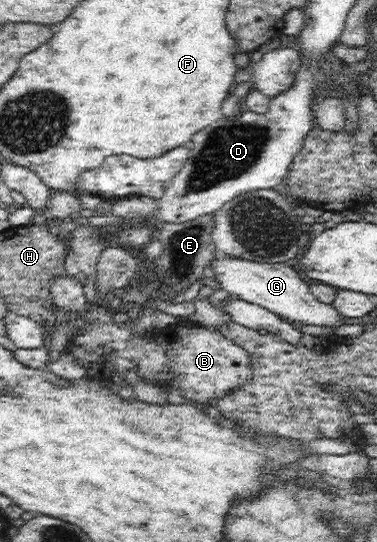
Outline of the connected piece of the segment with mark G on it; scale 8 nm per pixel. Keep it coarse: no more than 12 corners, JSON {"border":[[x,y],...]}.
{"border":[[231,256],[212,262],[217,289],[295,325],[340,327],[297,265]]}

